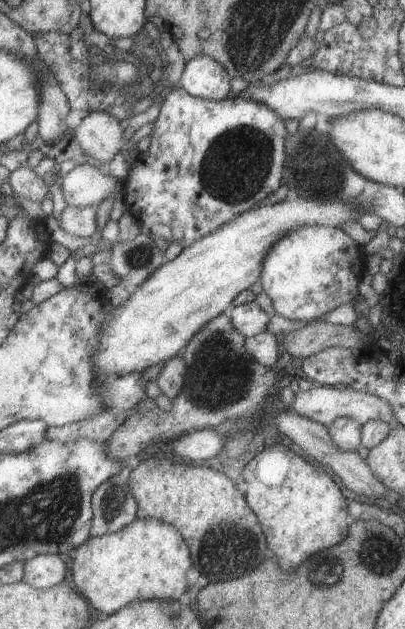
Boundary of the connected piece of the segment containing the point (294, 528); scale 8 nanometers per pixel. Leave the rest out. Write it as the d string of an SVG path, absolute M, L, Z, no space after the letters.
M273 446L259 452L245 465L243 477L248 486L244 494L247 504L261 523L273 558L285 572L293 574L310 556L343 542L347 536L349 500L327 472L293 450Z

